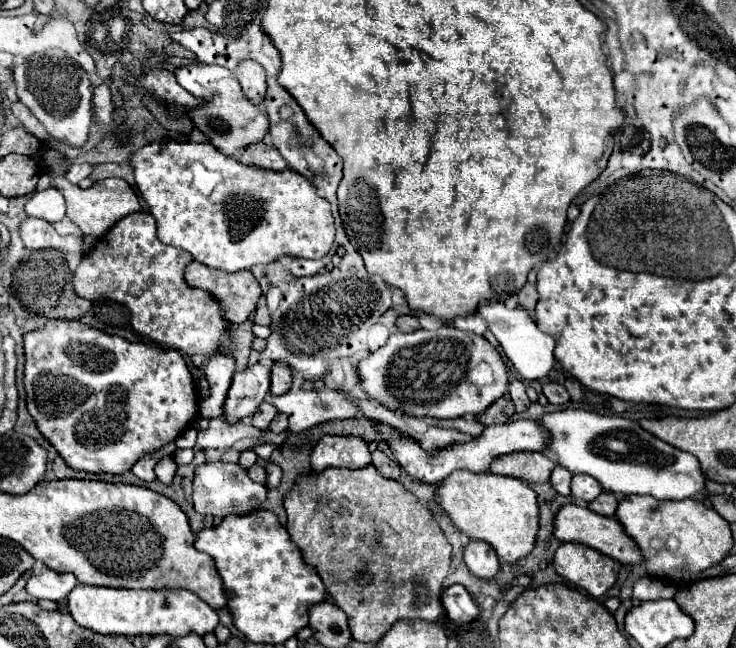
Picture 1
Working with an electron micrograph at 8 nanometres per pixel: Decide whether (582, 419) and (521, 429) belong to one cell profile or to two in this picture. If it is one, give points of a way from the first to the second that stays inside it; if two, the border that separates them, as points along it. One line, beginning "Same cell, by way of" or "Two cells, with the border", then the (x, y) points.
Two cells, with the border (539, 420), (540, 424), (549, 432), (549, 435), (551, 436), (551, 441), (549, 441), (548, 453)

